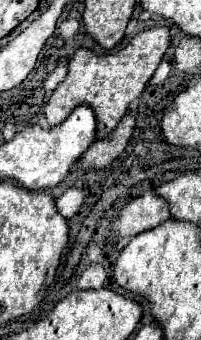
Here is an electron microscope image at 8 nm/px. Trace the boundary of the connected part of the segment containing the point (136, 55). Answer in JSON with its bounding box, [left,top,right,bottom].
[45,26,171,138]

